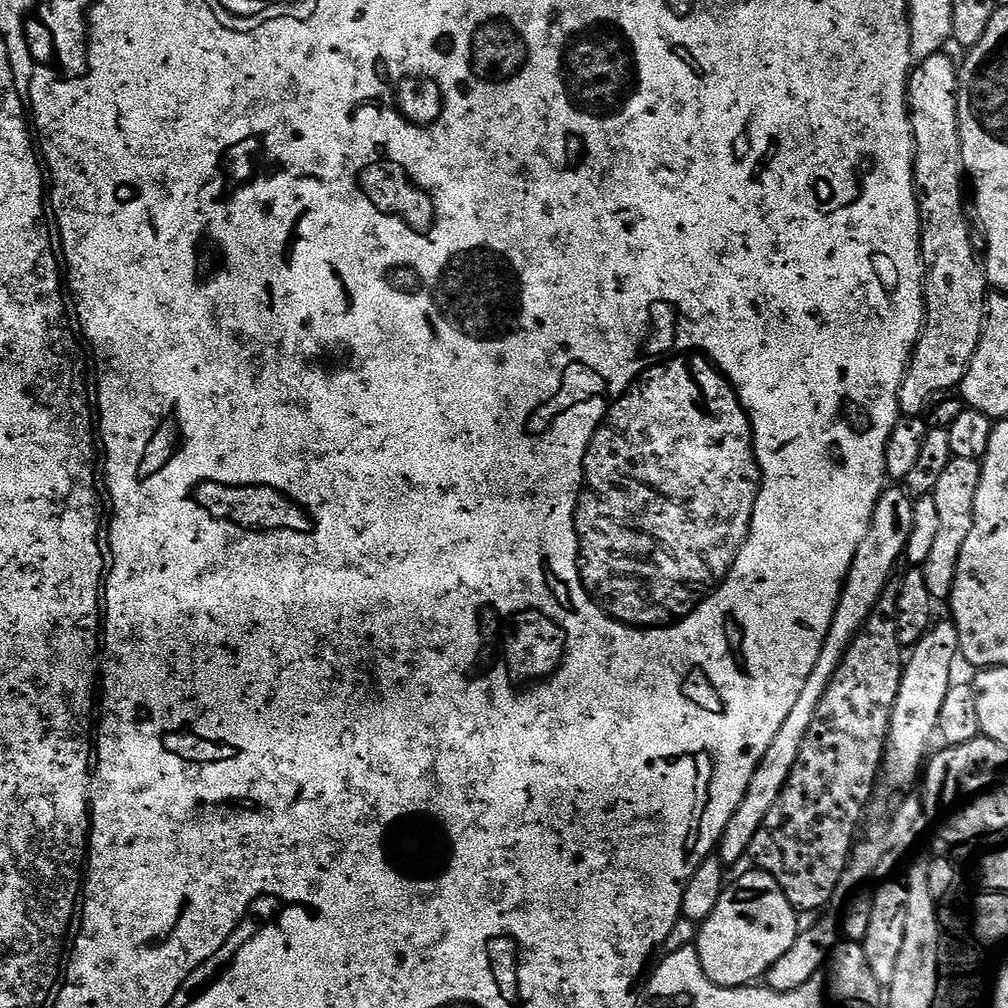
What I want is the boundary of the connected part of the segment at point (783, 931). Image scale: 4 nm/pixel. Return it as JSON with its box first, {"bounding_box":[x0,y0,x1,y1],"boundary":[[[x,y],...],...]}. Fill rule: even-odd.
{"bounding_box":[694,872,790,988],"boundary":[[[744,872],[733,884],[725,883],[716,904],[699,925],[694,955],[704,976],[723,988],[748,986],[784,953],[789,943],[788,912],[790,905],[775,878],[768,872]]]}

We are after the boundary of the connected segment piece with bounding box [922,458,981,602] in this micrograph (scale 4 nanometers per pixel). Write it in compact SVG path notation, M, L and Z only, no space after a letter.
M953 458L951 462L938 474L938 486L934 486L932 497L938 506L938 534L934 541L934 546L930 549L930 556L922 565L924 577L926 578L926 590L930 590L933 601L947 601L951 597L954 588L954 578L958 564L958 554L962 552L962 542L966 542L966 537L970 535L970 526L974 526L974 498L978 494L978 482L980 481L981 461L970 458Z

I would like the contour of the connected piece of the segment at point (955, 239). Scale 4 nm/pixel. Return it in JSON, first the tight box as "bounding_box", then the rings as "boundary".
{"bounding_box":[898,51,990,416],"boundary":[[[943,51],[919,61],[908,76],[908,117],[916,143],[914,170],[920,202],[920,251],[926,275],[924,328],[916,340],[898,390],[900,411],[904,416],[920,416],[933,397],[955,389],[964,381],[984,329],[986,293],[990,288],[981,261],[980,264],[976,261],[972,232],[964,217],[966,173],[956,101],[960,73],[957,61],[952,61],[948,55]]]}

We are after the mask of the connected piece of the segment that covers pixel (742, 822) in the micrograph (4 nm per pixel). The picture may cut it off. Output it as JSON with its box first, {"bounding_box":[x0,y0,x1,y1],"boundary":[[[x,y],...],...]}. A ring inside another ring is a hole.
{"bounding_box":[719,486,914,865],"boundary":[[[900,486],[885,487],[880,493],[880,501],[876,503],[874,518],[870,522],[870,530],[866,538],[862,538],[862,546],[858,546],[858,550],[852,555],[848,579],[844,581],[844,586],[840,590],[840,601],[836,607],[828,636],[824,639],[824,645],[818,654],[814,670],[810,670],[806,684],[802,686],[782,726],[776,731],[776,736],[761,756],[760,763],[756,765],[756,772],[753,773],[752,780],[749,781],[748,788],[744,791],[744,796],[727,817],[728,825],[725,826],[724,833],[720,836],[721,857],[719,856],[725,865],[734,863],[740,855],[743,857],[747,853],[748,843],[752,840],[753,833],[756,832],[761,818],[768,810],[770,798],[779,793],[788,775],[788,769],[792,768],[796,761],[796,754],[800,749],[804,732],[810,728],[814,710],[817,709],[822,694],[828,689],[828,683],[832,681],[832,676],[840,665],[845,649],[860,631],[861,625],[872,615],[881,596],[889,587],[888,575],[891,574],[896,559],[904,556],[904,547],[910,538],[910,530],[914,526],[913,503],[913,497]]]}

